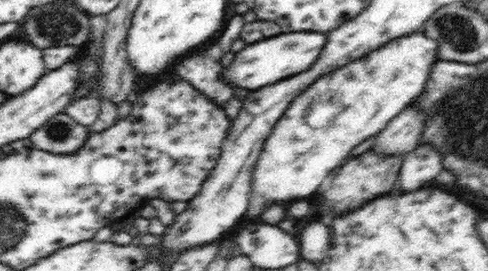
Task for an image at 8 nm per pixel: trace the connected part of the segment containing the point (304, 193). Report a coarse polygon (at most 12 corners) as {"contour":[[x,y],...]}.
{"contour":[[421,29],[316,78],[266,138],[243,221],[316,193],[423,92]]}

